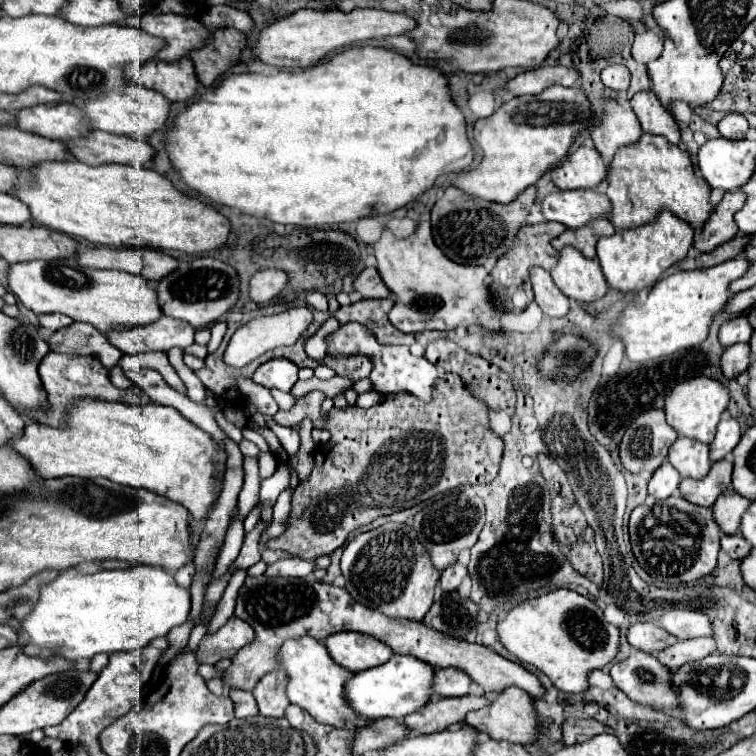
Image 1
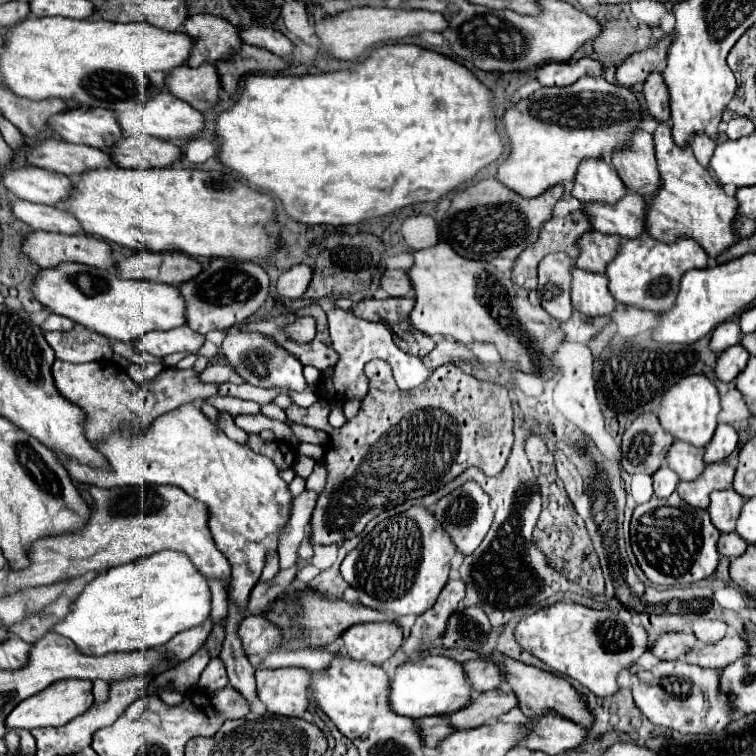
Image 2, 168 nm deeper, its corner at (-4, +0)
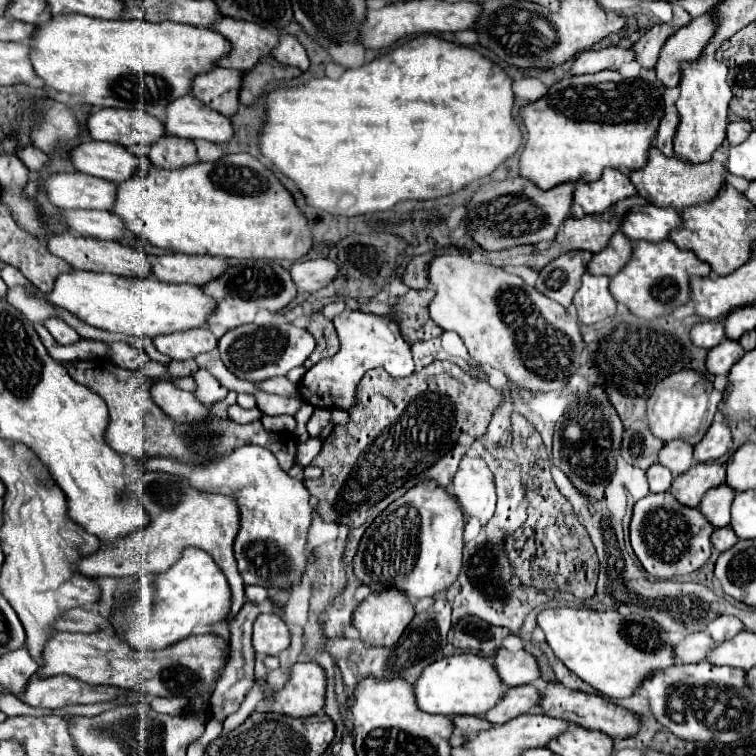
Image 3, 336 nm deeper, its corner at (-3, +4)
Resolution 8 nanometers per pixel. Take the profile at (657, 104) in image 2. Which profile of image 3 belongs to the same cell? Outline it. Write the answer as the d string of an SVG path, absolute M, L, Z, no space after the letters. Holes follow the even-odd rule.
M707 12L699 18L693 18L687 26L679 28L663 46L659 62L655 66L657 78L673 88L681 80L681 60L697 60L705 50L705 44L713 38L713 28L717 28L717 20Z

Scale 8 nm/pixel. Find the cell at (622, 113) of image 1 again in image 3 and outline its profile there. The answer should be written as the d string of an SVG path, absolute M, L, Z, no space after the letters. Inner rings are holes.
M651 148L647 166L631 172L631 182L639 190L639 196L649 200L651 204L657 204L661 208L675 208L681 212L683 208L715 200L721 188L727 184L727 176L727 168L719 162L711 160L703 164L689 164L679 158L665 158L657 148Z

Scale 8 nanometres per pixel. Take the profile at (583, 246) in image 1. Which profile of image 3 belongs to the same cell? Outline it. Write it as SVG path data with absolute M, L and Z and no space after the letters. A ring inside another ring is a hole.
M617 232L611 242L607 244L607 248L599 254L593 256L593 260L589 262L589 274L593 276L615 276L631 258L633 254L633 246L627 240L627 236L623 232Z

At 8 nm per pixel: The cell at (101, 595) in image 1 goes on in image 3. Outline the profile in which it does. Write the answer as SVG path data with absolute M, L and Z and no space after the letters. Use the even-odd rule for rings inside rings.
M187 548L177 564L163 574L155 576L155 600L149 610L149 622L135 620L137 616L137 600L129 600L129 622L121 624L125 640L135 650L161 650L169 648L177 640L183 640L193 634L197 626L211 626L227 618L231 608L231 588L225 580L221 568L215 560L199 548Z

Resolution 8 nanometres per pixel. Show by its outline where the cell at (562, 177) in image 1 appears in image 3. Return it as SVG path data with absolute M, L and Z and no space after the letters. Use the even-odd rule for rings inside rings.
M607 168L597 182L577 182L575 204L579 204L585 214L601 214L615 202L635 194L637 190L631 186L629 176L621 170Z

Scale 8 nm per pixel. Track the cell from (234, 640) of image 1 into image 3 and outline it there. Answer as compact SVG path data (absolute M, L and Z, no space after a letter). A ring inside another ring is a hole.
M263 612L253 624L253 648L257 654L277 656L291 644L287 624L273 612Z

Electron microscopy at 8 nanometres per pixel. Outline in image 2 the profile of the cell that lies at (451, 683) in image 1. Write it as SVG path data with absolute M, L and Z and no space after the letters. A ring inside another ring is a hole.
M486 660L464 662L464 674L468 684L476 692L488 692L502 684L502 674L492 662L486 662Z

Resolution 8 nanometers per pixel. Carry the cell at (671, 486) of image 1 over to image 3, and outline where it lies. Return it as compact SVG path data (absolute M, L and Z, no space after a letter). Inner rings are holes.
M653 464L649 470L647 470L647 482L649 482L649 490L651 492L665 492L671 488L671 482L673 482L673 474L661 466L661 464Z

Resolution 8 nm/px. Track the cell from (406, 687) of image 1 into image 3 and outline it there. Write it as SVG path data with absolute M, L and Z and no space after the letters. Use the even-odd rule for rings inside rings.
M461 652L429 664L419 680L415 682L415 698L421 710L429 714L445 714L445 716L483 716L489 708L493 708L501 696L507 692L507 686L497 676L495 664L491 658L473 652Z

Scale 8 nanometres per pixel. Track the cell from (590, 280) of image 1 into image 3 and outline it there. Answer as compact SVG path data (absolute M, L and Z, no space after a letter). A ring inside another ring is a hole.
M585 272L583 284L577 290L573 304L577 308L577 322L585 326L615 316L617 302L609 292L609 278Z

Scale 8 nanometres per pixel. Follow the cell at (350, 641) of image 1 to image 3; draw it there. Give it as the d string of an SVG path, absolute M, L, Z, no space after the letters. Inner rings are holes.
M389 588L385 592L371 592L355 610L353 622L361 638L369 646L393 646L401 638L403 630L413 620L413 616L415 616L415 606L409 600L409 596L405 596L405 592L397 592L395 588Z

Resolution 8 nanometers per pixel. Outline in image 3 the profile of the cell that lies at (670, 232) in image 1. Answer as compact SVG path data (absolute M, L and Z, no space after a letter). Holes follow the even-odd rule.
M663 240L659 244L653 242L637 242L633 250L633 258L629 264L611 278L609 290L613 298L627 306L631 314L637 318L653 320L669 316L675 308L689 302L689 280L691 276L709 276L711 268L699 260L693 252L679 250L671 240Z

